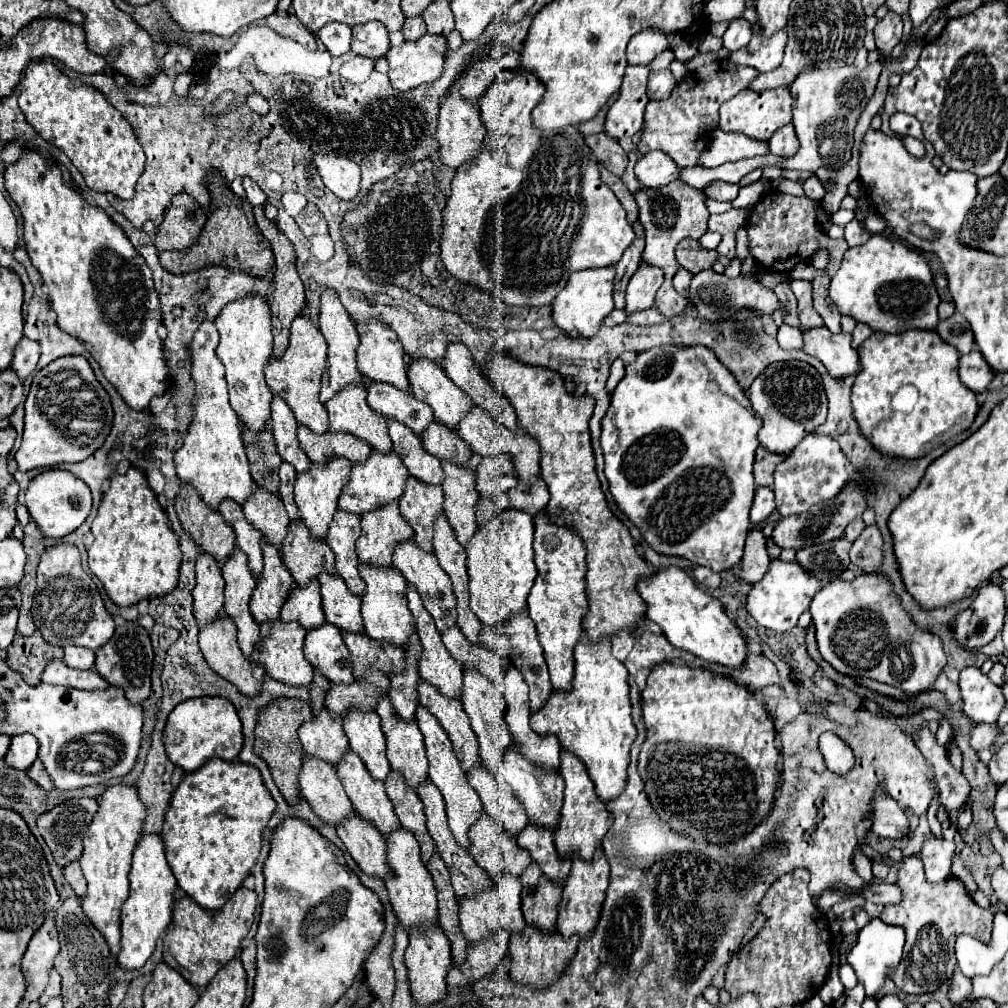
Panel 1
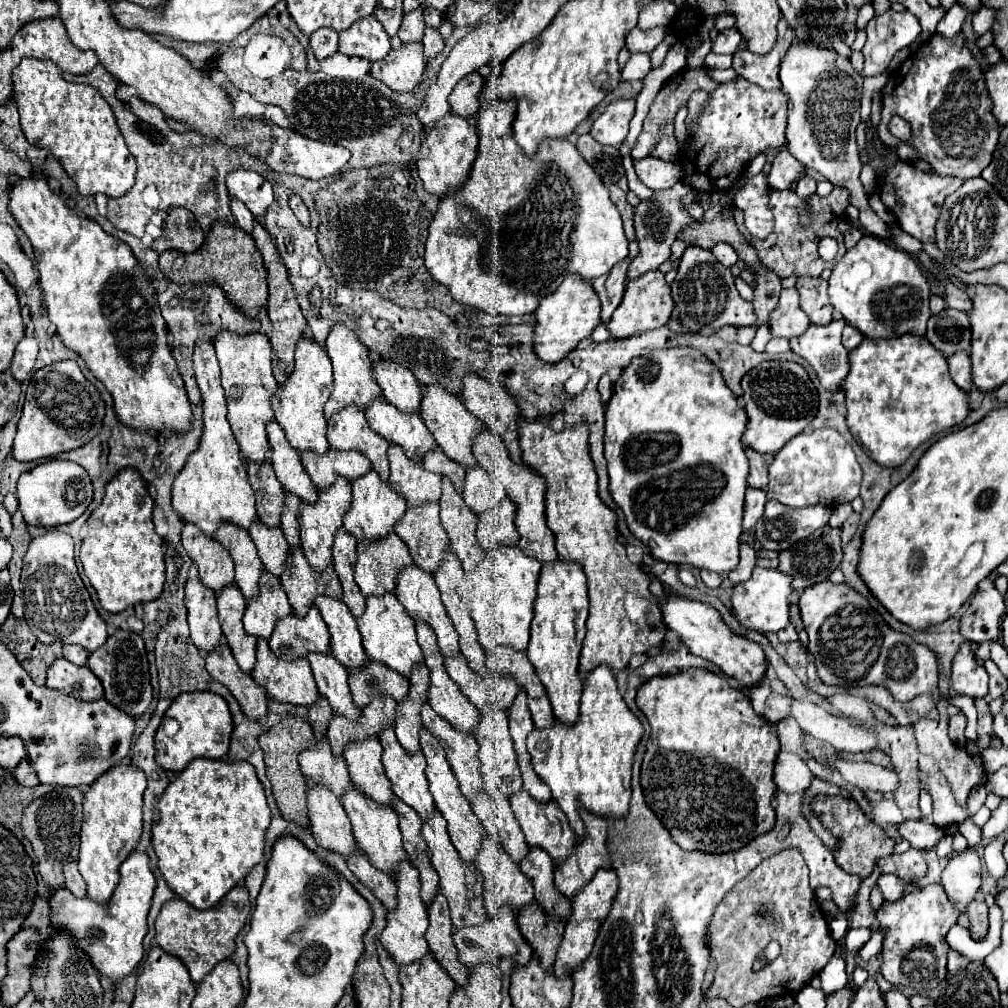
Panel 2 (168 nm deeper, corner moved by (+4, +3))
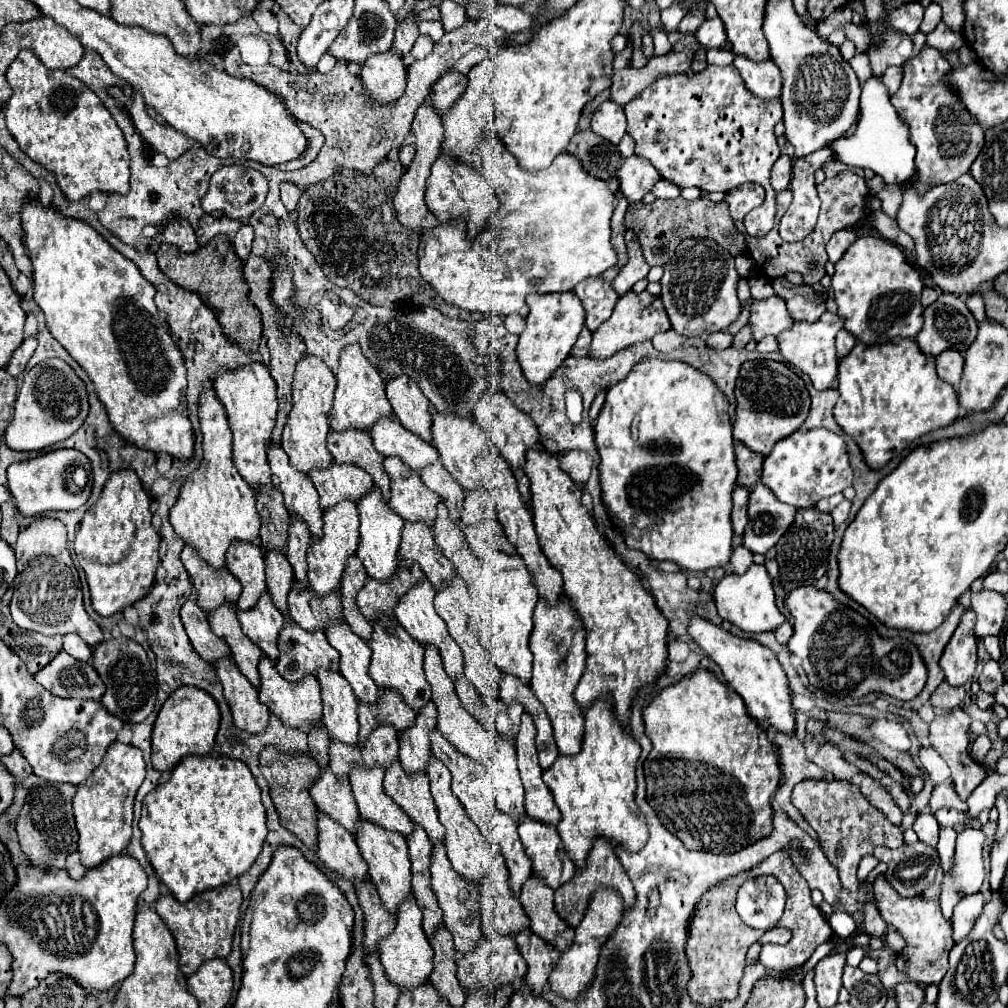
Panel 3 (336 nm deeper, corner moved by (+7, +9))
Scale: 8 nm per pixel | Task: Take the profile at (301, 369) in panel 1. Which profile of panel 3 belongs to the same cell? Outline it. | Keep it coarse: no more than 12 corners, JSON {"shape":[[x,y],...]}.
{"shape":[[319,357],[295,369],[281,447],[305,475],[327,469],[335,375]]}

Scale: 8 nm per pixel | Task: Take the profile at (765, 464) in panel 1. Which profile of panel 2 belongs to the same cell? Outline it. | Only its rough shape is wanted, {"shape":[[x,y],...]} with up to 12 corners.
{"shape":[[746,447],[750,487],[766,489],[772,455]]}

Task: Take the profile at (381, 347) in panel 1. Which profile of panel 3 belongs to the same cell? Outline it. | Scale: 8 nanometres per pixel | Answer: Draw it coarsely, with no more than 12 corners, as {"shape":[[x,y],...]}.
{"shape":[[401,375],[387,383],[399,423],[425,441],[431,405],[419,385]]}

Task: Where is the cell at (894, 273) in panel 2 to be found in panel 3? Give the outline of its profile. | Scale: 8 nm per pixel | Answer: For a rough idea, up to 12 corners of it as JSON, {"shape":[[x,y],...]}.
{"shape":[[859,237],[835,265],[845,329],[865,345],[923,327],[919,273]]}

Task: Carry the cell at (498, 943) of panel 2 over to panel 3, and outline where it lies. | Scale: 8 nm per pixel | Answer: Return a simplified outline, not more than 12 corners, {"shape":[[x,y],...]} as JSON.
{"shape":[[513,937],[479,939],[459,955],[465,991],[497,991],[523,979],[527,963]]}

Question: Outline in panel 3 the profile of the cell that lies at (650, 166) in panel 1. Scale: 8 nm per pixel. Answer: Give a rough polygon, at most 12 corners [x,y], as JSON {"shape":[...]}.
{"shape":[[633,155],[617,171],[627,201],[641,201],[661,179],[647,159]]}

